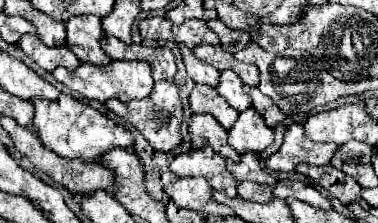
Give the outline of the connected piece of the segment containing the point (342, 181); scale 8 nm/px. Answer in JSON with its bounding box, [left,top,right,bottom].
[322,170,362,204]

